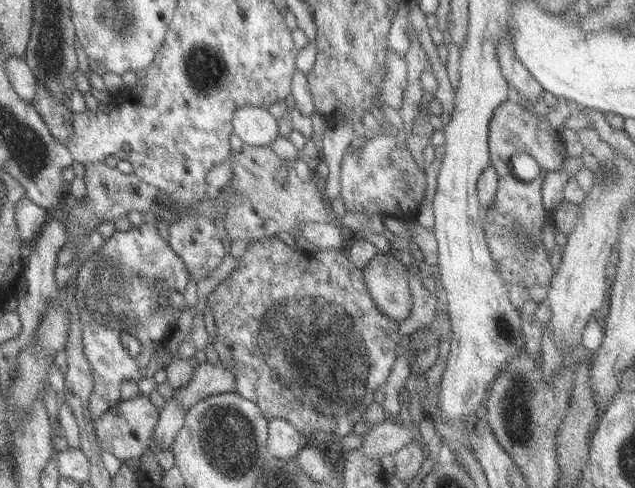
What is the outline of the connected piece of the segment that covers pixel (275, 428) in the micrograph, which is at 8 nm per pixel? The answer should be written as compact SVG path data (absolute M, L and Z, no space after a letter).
M280 417L268 420L266 449L277 459L292 460L304 447L306 439L288 421Z

